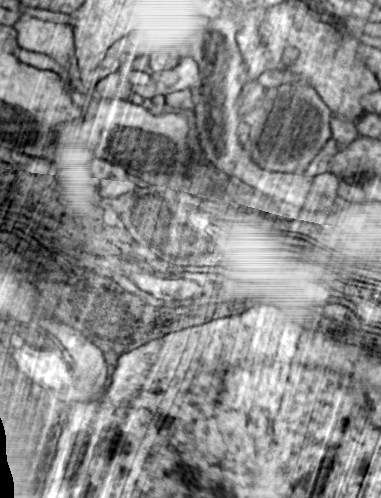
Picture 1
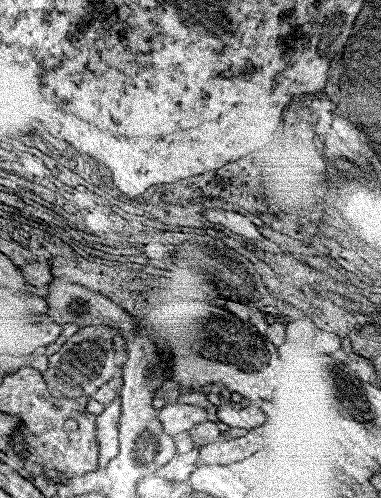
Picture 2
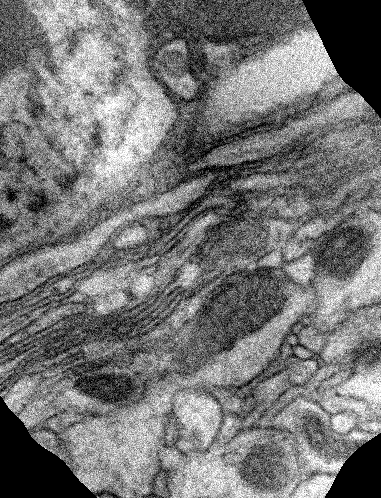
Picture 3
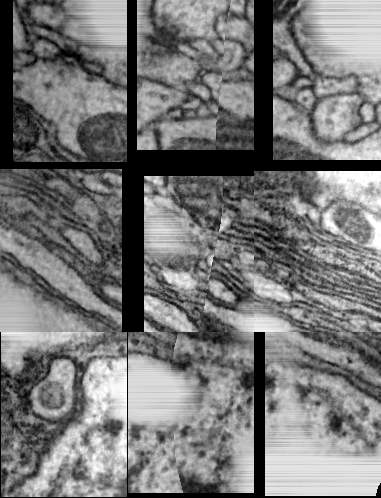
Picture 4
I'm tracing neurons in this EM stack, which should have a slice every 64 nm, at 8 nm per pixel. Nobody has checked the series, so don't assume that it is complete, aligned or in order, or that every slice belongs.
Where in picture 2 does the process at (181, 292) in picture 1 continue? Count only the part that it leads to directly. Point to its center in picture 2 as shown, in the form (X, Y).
(239, 223)

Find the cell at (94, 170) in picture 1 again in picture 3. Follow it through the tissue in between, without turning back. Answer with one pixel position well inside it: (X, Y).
(273, 259)

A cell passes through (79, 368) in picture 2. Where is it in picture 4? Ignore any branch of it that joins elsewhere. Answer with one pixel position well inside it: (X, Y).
(334, 116)

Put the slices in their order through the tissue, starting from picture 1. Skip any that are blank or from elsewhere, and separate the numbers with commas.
1, 2, 3, 4

